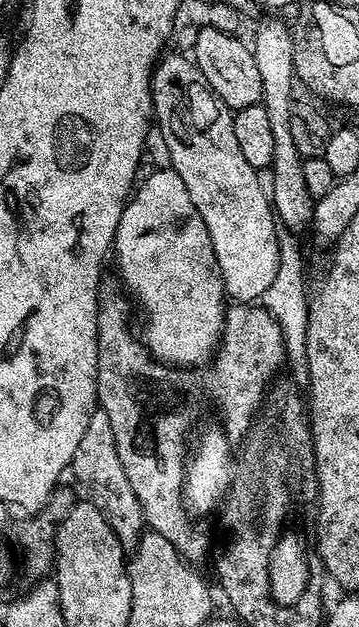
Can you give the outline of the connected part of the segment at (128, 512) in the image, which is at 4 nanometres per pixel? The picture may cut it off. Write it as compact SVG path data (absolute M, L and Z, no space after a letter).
M96 409L92 417L88 417L84 438L80 440L80 445L76 445L72 475L73 471L75 481L86 490L85 498L96 505L96 509L100 509L104 521L108 521L108 529L116 533L122 548L134 548L144 530L142 510L136 501L136 493L132 493L128 473L124 473L124 465L120 465L120 453L116 453L116 435L112 433L112 421L108 421L106 411Z

